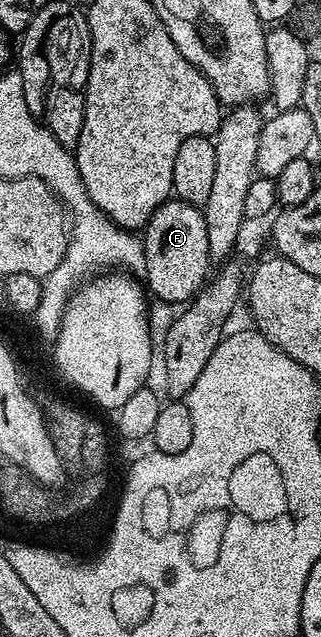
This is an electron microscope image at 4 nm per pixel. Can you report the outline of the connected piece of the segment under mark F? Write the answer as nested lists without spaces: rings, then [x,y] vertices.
[[[177,198],[165,200],[147,222],[141,233],[146,255],[145,283],[158,300],[166,304],[185,305],[197,296],[212,272],[208,252],[208,233],[203,209]]]

